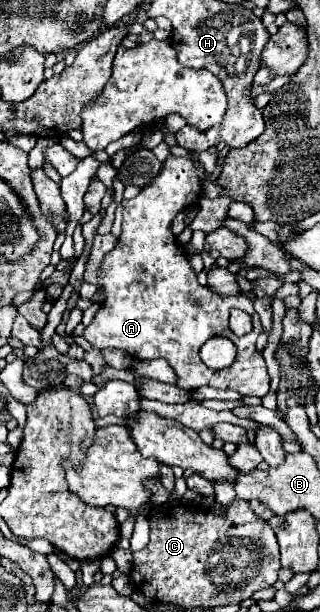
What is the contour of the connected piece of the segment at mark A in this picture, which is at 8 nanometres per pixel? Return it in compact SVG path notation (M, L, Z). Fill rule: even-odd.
M169 156L159 178L135 198L123 200L123 232L115 250L105 256L101 266L99 288L105 298L83 336L95 348L127 350L137 360L165 358L179 376L177 386L187 392L213 386L263 398L269 392L269 384L265 384L265 360L255 352L261 322L253 302L243 294L221 298L207 286L199 286L185 250L171 232L173 218L199 200L199 190L199 176L191 158ZM231 308L241 308L253 318L251 334L235 336L227 328ZM213 336L225 336L237 346L235 362L225 370L209 370L199 358L199 348Z

